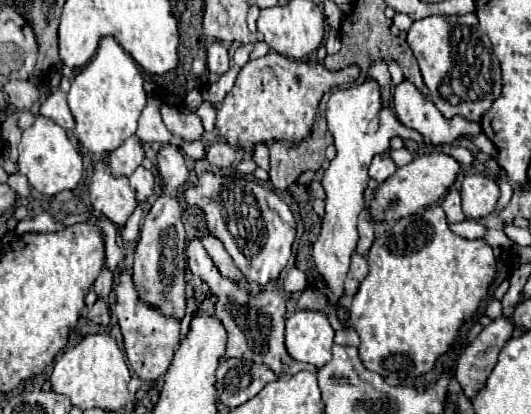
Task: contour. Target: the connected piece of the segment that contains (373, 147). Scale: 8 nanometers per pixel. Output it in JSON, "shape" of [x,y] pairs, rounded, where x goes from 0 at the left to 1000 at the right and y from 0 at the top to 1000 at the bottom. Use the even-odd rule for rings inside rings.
{"shape":[[[691,188],[676,208],[642,213],[631,217],[616,246],[616,304],[631,333],[635,377],[623,386],[620,406],[608,425],[608,454],[616,469],[612,483],[612,522],[605,541],[605,565],[597,585],[589,589],[589,633],[597,643],[597,657],[616,681],[620,700],[631,720],[646,720],[646,681],[657,652],[661,614],[672,594],[672,522],[684,507],[684,464],[695,440],[691,406],[699,396],[699,382],[706,372],[733,362],[733,338],[744,329],[782,338],[789,353],[800,348],[797,329],[789,319],[778,319],[774,309],[763,309],[748,280],[721,256],[718,242],[718,208]]]}

